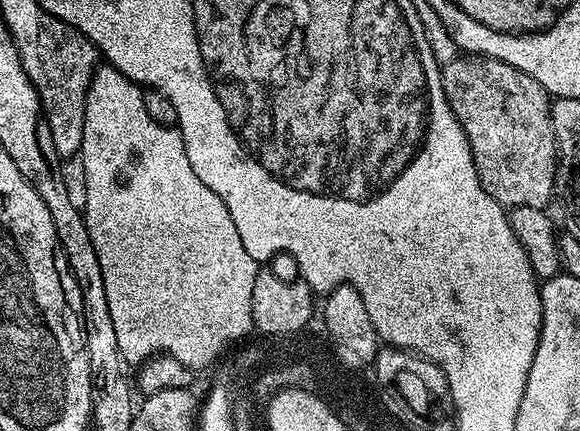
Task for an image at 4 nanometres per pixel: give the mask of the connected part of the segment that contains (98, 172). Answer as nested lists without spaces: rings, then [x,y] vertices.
[[[108,63],[98,64],[97,68],[93,70],[93,78],[89,84],[89,90],[85,96],[85,114],[83,115],[83,143],[81,144],[81,151],[79,154],[79,162],[81,161],[81,173],[85,176],[85,205],[83,201],[83,212],[85,214],[85,222],[89,228],[91,235],[91,243],[95,243],[95,255],[99,255],[99,267],[103,271],[103,283],[107,287],[107,307],[111,307],[111,319],[115,322],[115,339],[119,339],[119,351],[121,352],[122,362],[126,366],[134,365],[140,366],[142,363],[158,356],[162,351],[168,351],[173,355],[185,355],[181,353],[193,353],[197,349],[197,365],[198,370],[205,369],[208,365],[216,366],[222,360],[224,351],[228,345],[230,347],[241,343],[245,338],[252,333],[251,327],[251,291],[255,291],[255,275],[259,268],[258,258],[247,255],[247,247],[243,247],[243,239],[239,239],[239,231],[235,231],[235,219],[231,219],[231,211],[227,211],[227,207],[223,203],[223,199],[219,199],[219,195],[215,195],[215,191],[211,191],[211,187],[207,187],[207,183],[203,183],[203,179],[199,179],[199,175],[195,175],[194,169],[191,168],[190,161],[187,160],[187,151],[183,143],[183,135],[181,130],[172,125],[160,125],[147,113],[147,108],[144,107],[144,95],[142,93],[142,86],[138,85],[136,81],[132,81],[127,75],[123,75],[118,71],[114,65]]]

